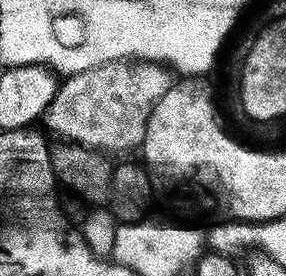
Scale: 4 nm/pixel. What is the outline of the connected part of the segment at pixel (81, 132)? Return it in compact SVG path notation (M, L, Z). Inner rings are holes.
M143 60L110 62L108 65L98 66L94 70L73 74L65 77L59 83L54 100L42 115L42 122L45 122L54 133L61 134L64 137L61 139L95 148L101 152L122 149L124 142L120 138L133 138L136 144L143 143L144 133L148 127L148 118L151 117L152 110L174 84L174 78L171 76L173 77L161 63Z

